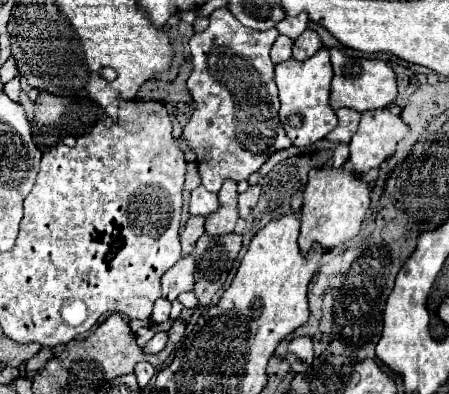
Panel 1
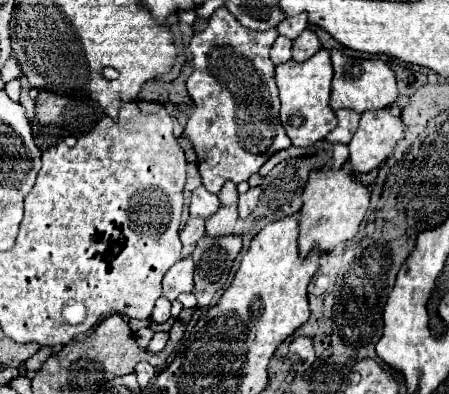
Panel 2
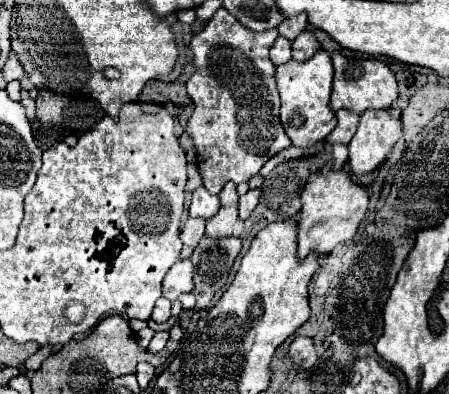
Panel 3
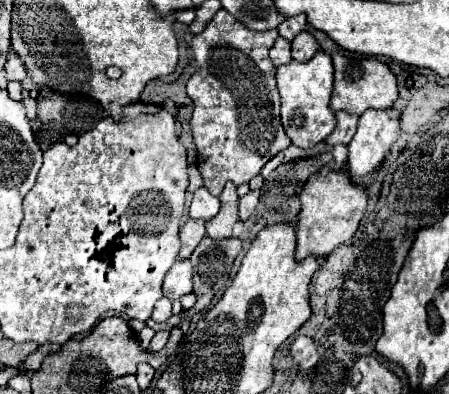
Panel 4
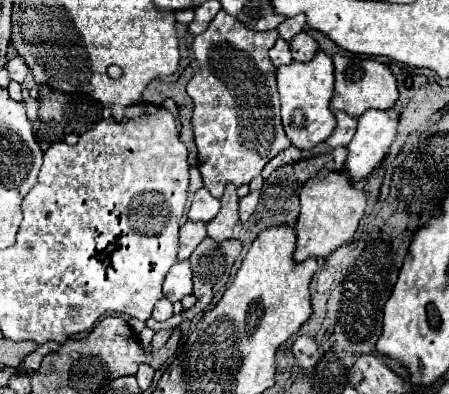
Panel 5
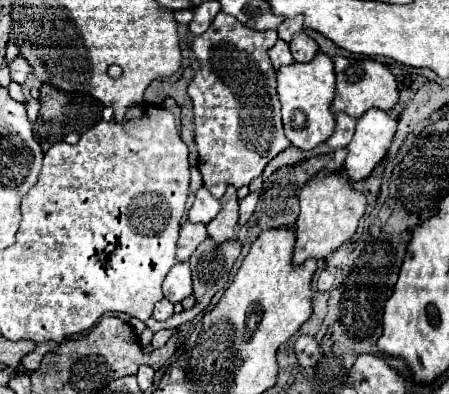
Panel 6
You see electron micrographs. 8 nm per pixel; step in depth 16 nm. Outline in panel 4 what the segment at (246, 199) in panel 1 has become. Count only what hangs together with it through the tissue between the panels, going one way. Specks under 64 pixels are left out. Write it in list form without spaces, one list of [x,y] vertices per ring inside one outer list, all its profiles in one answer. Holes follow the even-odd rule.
[[[254,190],[254,192],[248,192],[246,196],[240,198],[240,220],[242,220],[242,222],[248,220],[248,216],[252,214],[252,210],[256,208],[256,204],[258,204],[258,196],[260,196],[260,192]]]

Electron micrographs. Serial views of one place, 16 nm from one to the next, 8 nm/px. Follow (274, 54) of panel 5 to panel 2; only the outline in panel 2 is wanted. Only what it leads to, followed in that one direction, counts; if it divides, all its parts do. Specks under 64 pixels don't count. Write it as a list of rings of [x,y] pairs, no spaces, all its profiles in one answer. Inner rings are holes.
[[[278,36],[272,50],[270,50],[270,58],[274,60],[274,64],[284,64],[292,58],[292,40],[288,40],[286,36]]]

